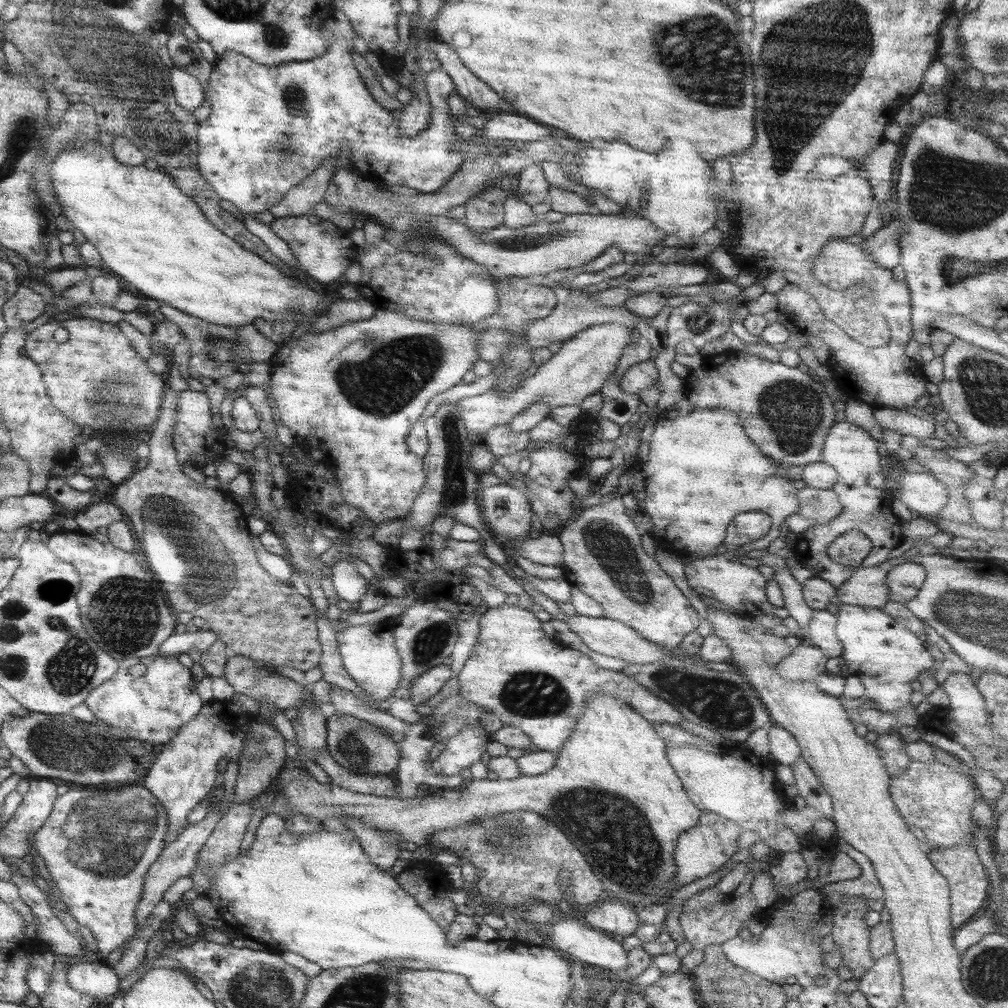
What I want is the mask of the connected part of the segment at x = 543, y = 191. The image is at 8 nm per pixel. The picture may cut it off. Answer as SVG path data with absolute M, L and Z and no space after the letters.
M531 164L527 166L519 176L516 198L529 204L531 207L547 200L548 190L552 186L546 182L540 165Z

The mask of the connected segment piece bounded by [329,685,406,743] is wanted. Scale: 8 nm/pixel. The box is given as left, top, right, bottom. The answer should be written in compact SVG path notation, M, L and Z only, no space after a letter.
M330 685L329 697L329 702L332 702L336 713L347 714L376 727L395 732L396 743L399 743L404 738L405 722L369 705L368 701L358 698L353 692L336 685Z

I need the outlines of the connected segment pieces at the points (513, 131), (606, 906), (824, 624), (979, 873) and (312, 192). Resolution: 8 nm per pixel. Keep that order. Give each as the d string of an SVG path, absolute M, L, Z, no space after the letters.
M499 112L496 116L489 115L489 119L490 121L483 128L484 140L489 138L490 140L536 142L554 136L542 124L518 114Z
M604 898L584 909L582 920L593 929L617 939L632 936L639 923L638 915L631 906Z
M814 610L811 619L808 621L807 635L810 644L819 648L826 658L841 656L842 645L838 640L835 626L837 618L827 610Z
M970 843L959 844L951 846L942 850L932 851L929 853L929 858L936 870L944 875L948 881L950 889L950 920L955 929L964 926L980 910L985 904L986 896L990 896L991 881L989 880L988 873L978 855L976 847Z
M330 159L318 165L308 178L304 178L304 182L290 188L269 211L278 218L312 215L314 205L323 202L335 164L336 161Z

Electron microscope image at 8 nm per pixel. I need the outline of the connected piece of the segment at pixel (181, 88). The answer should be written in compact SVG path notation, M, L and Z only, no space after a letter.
M171 70L171 88L176 103L188 113L194 113L205 102L205 92L198 79L184 70Z

